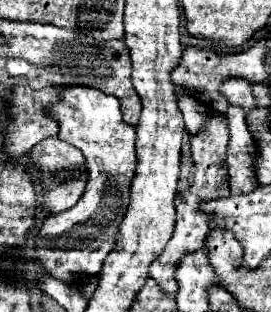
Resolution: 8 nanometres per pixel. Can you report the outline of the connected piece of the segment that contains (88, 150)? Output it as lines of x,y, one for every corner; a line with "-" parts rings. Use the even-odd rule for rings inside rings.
61,86
59,90
61,90
59,100
53,102
53,106
49,106
47,114
49,114
49,118
53,118
59,124
59,134
57,134
59,140
73,144
75,148
79,148
83,152
83,156
87,160
89,180
87,180
85,194
71,210
65,210
61,214
51,214
41,222
39,230
47,232
47,238
59,238
59,246
49,246
47,248
47,260
37,260
37,264
49,276
63,280
63,282
69,282
77,276
97,274
99,264
105,262
107,254
116,245
121,216
125,214
130,202
131,180
135,176
137,158
135,158
135,128
125,124
117,98
113,98
109,94
101,94
93,88
83,88
83,86
65,86
65,88

